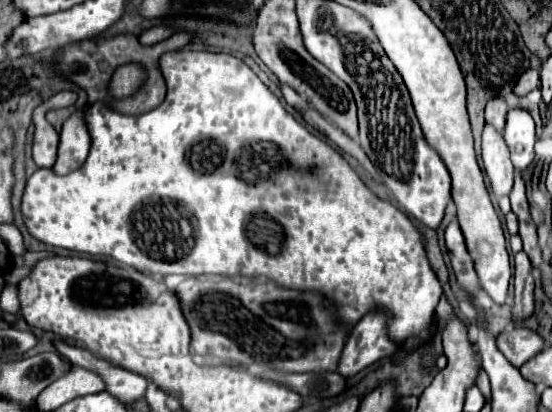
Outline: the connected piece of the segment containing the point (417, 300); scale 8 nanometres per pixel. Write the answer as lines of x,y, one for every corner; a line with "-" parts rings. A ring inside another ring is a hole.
172,51
162,55
162,75
166,79
166,99
152,111
142,115
124,115
114,109
106,109
106,103
92,103
86,111
86,125
92,137
92,147
88,159
80,165
80,169
68,175
56,175
52,169
38,169
26,181
22,195
22,221
28,233
40,243
62,247
68,251
88,253
88,255
108,255
116,261
122,261
138,271
150,271
156,275
264,275
282,287
294,289
318,289
326,291
330,299
338,303
338,315
342,315
342,323
354,327
358,319
370,309
388,309
392,311
390,333
404,341
410,333
418,333
430,319
440,301
442,287
432,273
422,237
410,223
410,219
398,211
392,203
378,199
356,175
356,171
344,161
344,157
332,149
322,139
316,139
308,133
280,103
280,99
258,79
258,75
234,55
228,53
208,53
208,51
-
346,305
354,305
362,313
344,313

